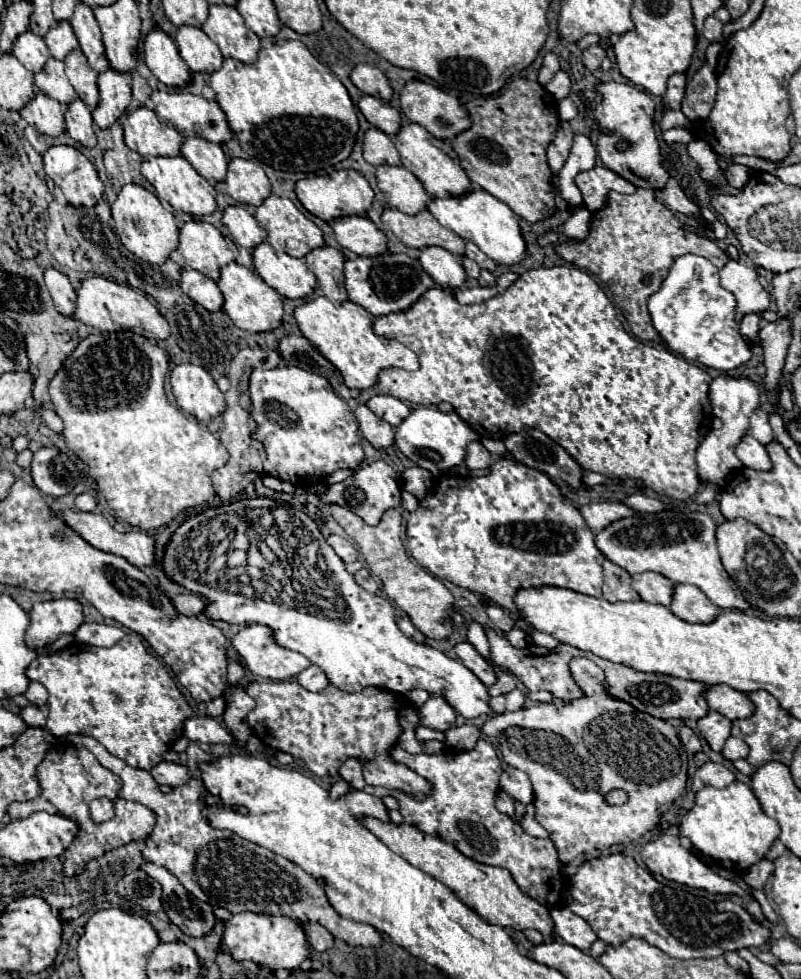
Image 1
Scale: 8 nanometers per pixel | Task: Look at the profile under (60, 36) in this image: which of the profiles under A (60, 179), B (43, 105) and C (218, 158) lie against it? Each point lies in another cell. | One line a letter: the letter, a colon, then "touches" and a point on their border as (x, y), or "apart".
A: apart
B: apart
C: apart

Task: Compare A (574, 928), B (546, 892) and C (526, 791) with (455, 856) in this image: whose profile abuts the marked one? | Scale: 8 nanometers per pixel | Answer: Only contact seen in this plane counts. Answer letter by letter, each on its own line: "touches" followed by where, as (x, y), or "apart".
A: touches (552, 921)
B: touches (473, 860)
C: apart

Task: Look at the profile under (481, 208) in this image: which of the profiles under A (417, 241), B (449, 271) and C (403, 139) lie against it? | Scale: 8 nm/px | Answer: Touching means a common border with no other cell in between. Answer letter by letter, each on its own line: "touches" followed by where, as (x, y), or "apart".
A: touches (445, 226)
B: apart
C: touches (454, 196)

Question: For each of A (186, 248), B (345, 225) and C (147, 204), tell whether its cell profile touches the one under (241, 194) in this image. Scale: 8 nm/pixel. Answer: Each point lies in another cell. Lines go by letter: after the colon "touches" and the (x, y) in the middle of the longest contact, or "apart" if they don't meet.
A: apart
B: apart
C: apart

